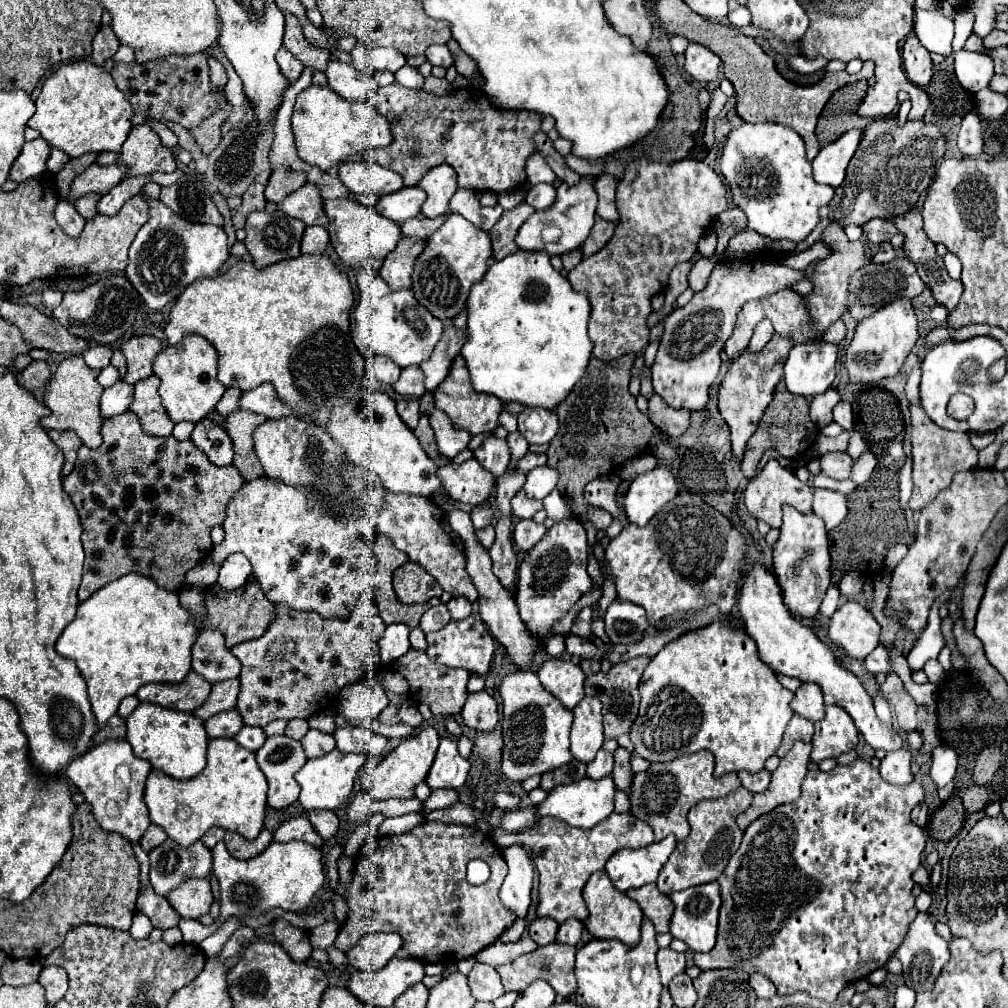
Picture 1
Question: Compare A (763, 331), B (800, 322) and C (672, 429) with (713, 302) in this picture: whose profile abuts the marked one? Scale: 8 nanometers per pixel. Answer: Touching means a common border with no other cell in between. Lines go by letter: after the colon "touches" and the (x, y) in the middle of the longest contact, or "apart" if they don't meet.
A: apart
B: touches (742, 308)
C: touches (670, 405)

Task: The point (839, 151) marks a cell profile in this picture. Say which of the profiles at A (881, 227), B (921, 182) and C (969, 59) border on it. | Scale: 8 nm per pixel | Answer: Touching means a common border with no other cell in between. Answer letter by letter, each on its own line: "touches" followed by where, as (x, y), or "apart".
A: apart
B: touches (850, 160)
C: apart

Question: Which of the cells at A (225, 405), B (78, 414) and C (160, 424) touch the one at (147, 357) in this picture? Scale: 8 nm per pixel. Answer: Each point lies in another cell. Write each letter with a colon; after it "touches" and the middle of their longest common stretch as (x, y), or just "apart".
A: apart
B: apart
C: touches (143, 378)

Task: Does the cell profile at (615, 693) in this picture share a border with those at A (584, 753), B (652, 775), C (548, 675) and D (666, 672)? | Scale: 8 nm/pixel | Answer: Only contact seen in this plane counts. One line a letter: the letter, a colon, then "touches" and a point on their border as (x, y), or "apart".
A: touches (601, 712)
B: apart
C: touches (583, 686)
D: touches (639, 694)

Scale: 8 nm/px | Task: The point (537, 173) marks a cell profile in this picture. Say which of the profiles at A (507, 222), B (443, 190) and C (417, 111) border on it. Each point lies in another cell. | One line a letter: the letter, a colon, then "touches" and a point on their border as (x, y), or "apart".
A: apart
B: apart
C: touches (525, 167)

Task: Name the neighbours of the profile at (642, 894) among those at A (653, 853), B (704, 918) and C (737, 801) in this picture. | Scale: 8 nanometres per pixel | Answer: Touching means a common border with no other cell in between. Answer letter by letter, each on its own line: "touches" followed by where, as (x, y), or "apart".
A: touches (640, 886)
B: touches (672, 912)
C: touches (660, 891)

